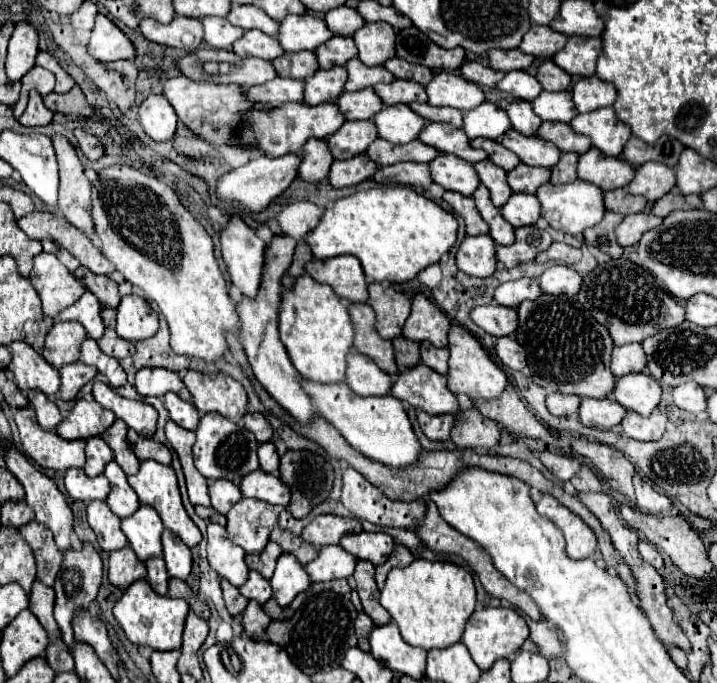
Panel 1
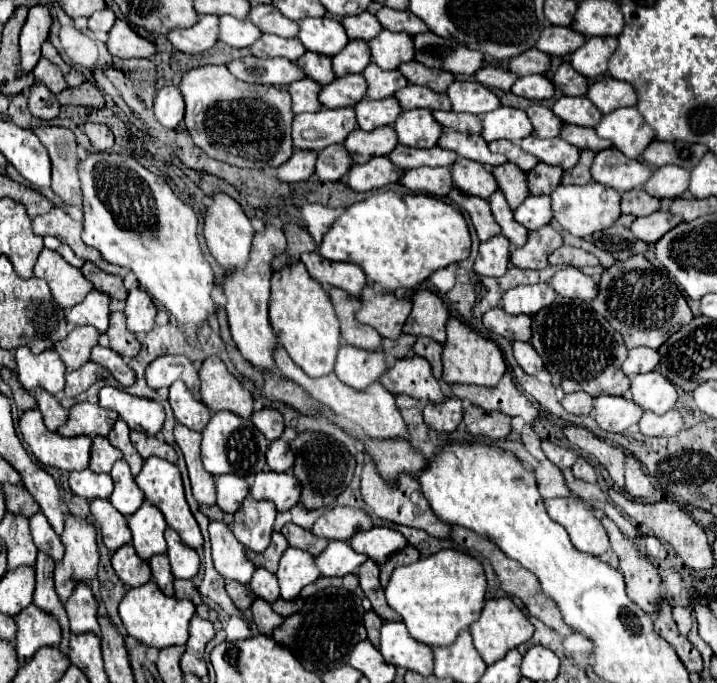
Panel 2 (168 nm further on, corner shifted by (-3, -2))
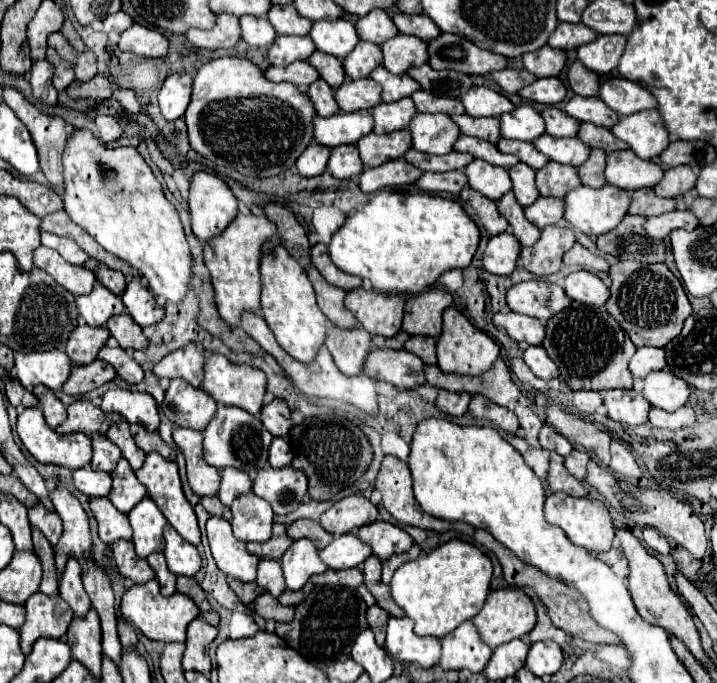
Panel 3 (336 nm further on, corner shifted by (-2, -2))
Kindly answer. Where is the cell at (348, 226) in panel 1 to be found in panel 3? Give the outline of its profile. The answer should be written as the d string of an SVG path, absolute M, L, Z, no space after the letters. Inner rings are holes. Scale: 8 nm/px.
M382 190L376 194L364 208L346 218L344 226L332 236L328 250L332 262L360 278L368 278L378 292L404 292L418 294L432 286L442 272L460 268L464 270L478 248L480 230L476 222L464 212L464 208L450 198L442 198L436 194L398 194L390 190Z

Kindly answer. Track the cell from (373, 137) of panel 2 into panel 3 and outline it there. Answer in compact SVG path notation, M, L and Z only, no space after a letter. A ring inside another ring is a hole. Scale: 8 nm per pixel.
M398 130L392 134L368 134L358 144L360 158L368 168L380 166L388 160L402 158L404 152L412 148L412 136L408 130Z

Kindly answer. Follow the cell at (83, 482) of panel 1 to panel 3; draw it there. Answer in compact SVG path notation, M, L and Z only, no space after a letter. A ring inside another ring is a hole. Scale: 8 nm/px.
M84 466L80 470L74 470L74 486L90 498L108 496L112 488L112 478L108 472L100 472L100 470L92 470L90 466Z

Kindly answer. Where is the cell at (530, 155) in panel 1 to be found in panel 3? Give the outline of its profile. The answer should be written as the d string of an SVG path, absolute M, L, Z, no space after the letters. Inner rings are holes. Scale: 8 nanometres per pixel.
M542 134L534 142L534 146L540 148L540 152L546 154L550 160L570 166L580 166L590 156L590 148L578 138L554 138L550 134Z

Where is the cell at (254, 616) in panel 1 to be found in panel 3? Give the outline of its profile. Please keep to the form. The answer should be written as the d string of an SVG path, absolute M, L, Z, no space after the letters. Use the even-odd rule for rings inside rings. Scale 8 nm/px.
M264 592L254 600L254 610L262 618L274 622L288 622L294 616L294 606L282 606L270 592Z

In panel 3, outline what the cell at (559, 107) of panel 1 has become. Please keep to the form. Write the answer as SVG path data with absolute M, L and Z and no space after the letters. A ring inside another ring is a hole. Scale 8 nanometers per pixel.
M574 96L564 112L580 122L592 122L592 124L598 124L598 126L604 126L604 128L612 128L618 120L618 114L612 112L612 108L608 108L598 96L596 98L582 98L582 96Z

